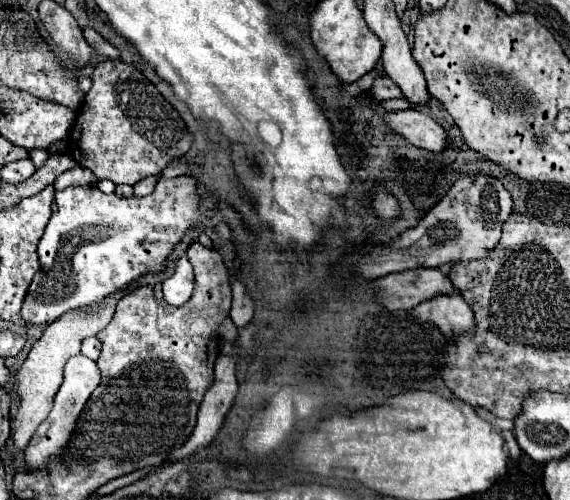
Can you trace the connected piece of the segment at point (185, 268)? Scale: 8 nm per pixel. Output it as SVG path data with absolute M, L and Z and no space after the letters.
M184 252L178 256L176 262L176 272L170 280L164 280L164 298L172 306L184 304L194 290L194 274L192 274L192 264L188 260L188 254Z

